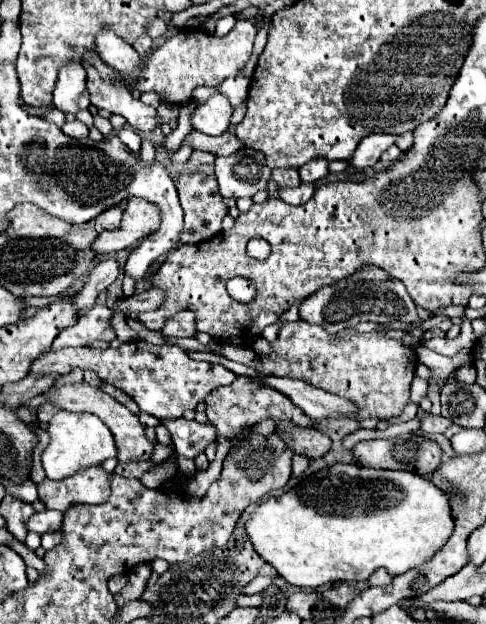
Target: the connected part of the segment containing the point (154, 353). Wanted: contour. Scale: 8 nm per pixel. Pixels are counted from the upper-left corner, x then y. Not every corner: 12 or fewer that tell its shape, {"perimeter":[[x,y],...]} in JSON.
{"perimeter":[[145,340],[41,354],[33,374],[89,368],[141,412],[177,420],[223,366]]}

